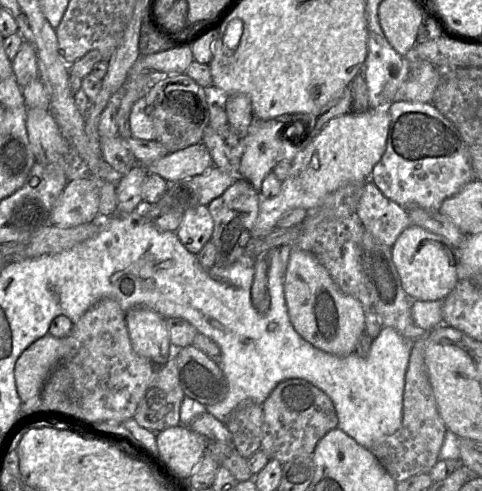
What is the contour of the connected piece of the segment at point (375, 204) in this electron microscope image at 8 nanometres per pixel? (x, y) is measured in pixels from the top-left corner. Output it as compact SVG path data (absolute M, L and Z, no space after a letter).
M371 180L364 185L356 215L367 231L390 247L410 225L406 208L388 199Z

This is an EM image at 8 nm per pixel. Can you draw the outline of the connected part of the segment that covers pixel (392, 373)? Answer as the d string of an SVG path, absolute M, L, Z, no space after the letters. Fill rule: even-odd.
M276 258L267 282L270 295L268 319L274 329L270 331L269 326L264 327L259 315L258 324L252 332L240 333L239 340L235 338L218 343L220 357L217 362L226 379L227 392L219 402L209 406L185 396L180 407L180 424L188 426L195 417L207 411L226 425L228 416L241 402L262 405L280 382L299 378L323 391L334 405L337 427L359 445L370 449L376 440L392 435L401 426L405 375L415 339L406 338L393 328L383 327L373 339L367 357L362 358L355 353L337 357L323 352L294 330L287 312L283 283L281 262Z

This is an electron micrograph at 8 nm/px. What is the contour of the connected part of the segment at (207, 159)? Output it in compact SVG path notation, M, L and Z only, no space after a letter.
M196 143L143 166L148 173L175 182L204 173L213 166L213 160L205 145Z

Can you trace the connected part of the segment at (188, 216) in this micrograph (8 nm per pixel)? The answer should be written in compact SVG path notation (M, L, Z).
M200 205L188 209L183 214L176 236L190 253L197 256L211 240L213 227L213 219L207 206Z

